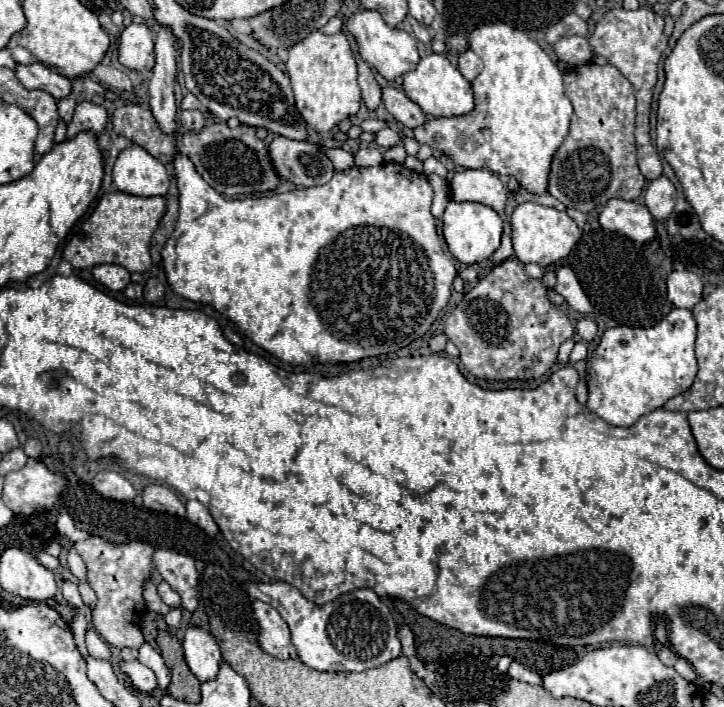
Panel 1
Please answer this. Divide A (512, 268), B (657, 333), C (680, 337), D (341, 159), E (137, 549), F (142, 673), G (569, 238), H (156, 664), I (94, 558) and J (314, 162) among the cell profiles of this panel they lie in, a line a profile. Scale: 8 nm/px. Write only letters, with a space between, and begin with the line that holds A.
A
B C
D
E I
F
G
H
J

